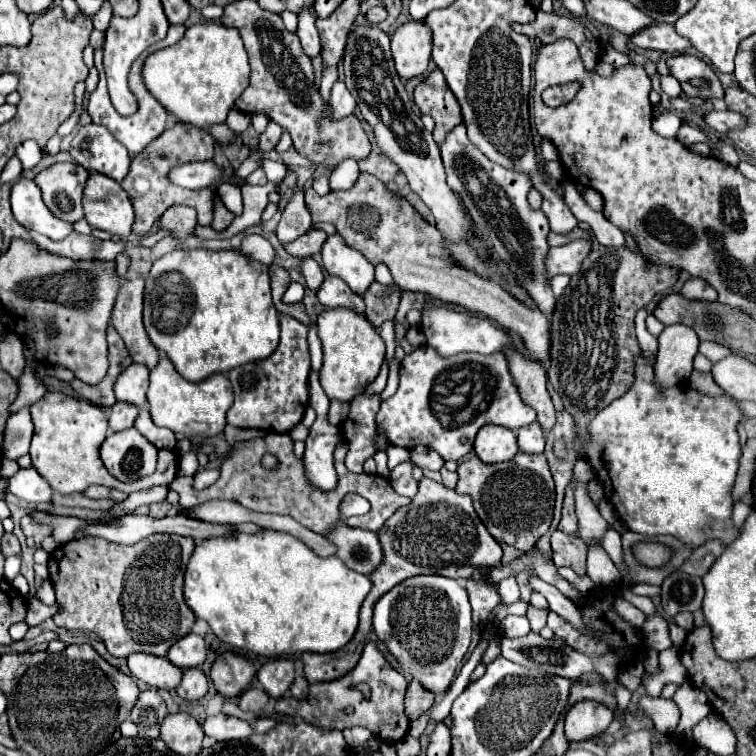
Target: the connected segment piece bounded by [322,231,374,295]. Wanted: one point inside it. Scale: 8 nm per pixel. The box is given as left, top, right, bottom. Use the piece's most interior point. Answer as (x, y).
(339, 259)

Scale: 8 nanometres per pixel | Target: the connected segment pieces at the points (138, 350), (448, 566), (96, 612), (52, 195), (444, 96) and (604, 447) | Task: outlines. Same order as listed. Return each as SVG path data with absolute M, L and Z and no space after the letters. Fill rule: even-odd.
M126 279L120 285L114 309L112 309L112 325L116 325L122 335L134 363L144 363L148 369L154 369L160 355L158 349L150 343L144 325L142 325L142 293L144 279Z
M424 477L418 483L418 493L416 497L406 505L400 507L386 523L384 529L378 531L380 545L384 547L384 565L376 569L376 573L370 573L368 579L372 581L372 591L364 599L364 605L360 609L360 625L356 629L354 639L342 647L336 653L328 655L318 655L318 653L304 653L304 675L308 683L318 683L318 681L332 681L348 671L354 669L358 663L362 649L364 649L364 639L372 631L372 609L374 603L388 593L394 585L400 581L412 577L412 575L444 575L452 579L468 579L468 597L472 603L472 615L474 615L474 631L480 633L486 627L490 611L500 605L500 593L484 573L478 573L486 565L496 565L502 557L502 547L500 543L486 531L484 523L478 519L472 497L470 495L460 495L454 489L436 483L428 477Z
M166 533L152 535L134 547L116 545L102 537L64 543L48 559L56 601L64 607L52 617L54 623L70 631L96 633L114 657L128 657L138 651L166 655L176 641L190 633L196 621L182 595L184 571L192 551L194 541L190 537ZM154 545L160 549L158 563L148 555L148 547Z
M54 163L36 175L36 185L42 191L46 207L62 221L76 223L82 213L82 191L88 181L88 171L76 163Z
M434 69L426 77L426 81L416 85L414 101L422 113L432 115L432 119L436 121L436 127L434 127L436 143L440 143L448 131L452 131L456 125L462 123L460 105L454 93L450 91L444 75L440 73L440 69Z
M640 355L636 361L636 381L632 389L612 401L590 421L590 443L584 447L582 455L598 473L606 499L614 505L618 517L630 531L644 537L674 535L692 549L698 549L712 539L730 545L740 535L732 523L732 507L736 503L732 487L742 453L736 433L736 425L742 417L744 415L738 411L736 401L728 395L708 397L688 385L658 391L654 385L652 363Z

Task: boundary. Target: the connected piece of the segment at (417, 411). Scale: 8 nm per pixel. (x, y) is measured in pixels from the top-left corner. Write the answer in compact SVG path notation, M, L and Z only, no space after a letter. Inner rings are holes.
M430 345L416 347L410 355L404 357L400 363L400 385L398 391L382 401L376 423L386 433L388 441L392 445L412 449L416 445L428 445L434 451L442 455L444 461L458 461L466 457L472 451L474 437L480 427L484 425L502 425L506 429L518 431L524 425L530 425L536 421L536 411L528 405L524 405L516 383L512 381L512 375L508 371L508 361L502 353L492 355L480 355L480 353L458 353L452 357L440 357L436 349L430 349Z

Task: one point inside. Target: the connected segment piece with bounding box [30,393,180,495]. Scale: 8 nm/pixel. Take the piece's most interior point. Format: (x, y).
(67, 431)

